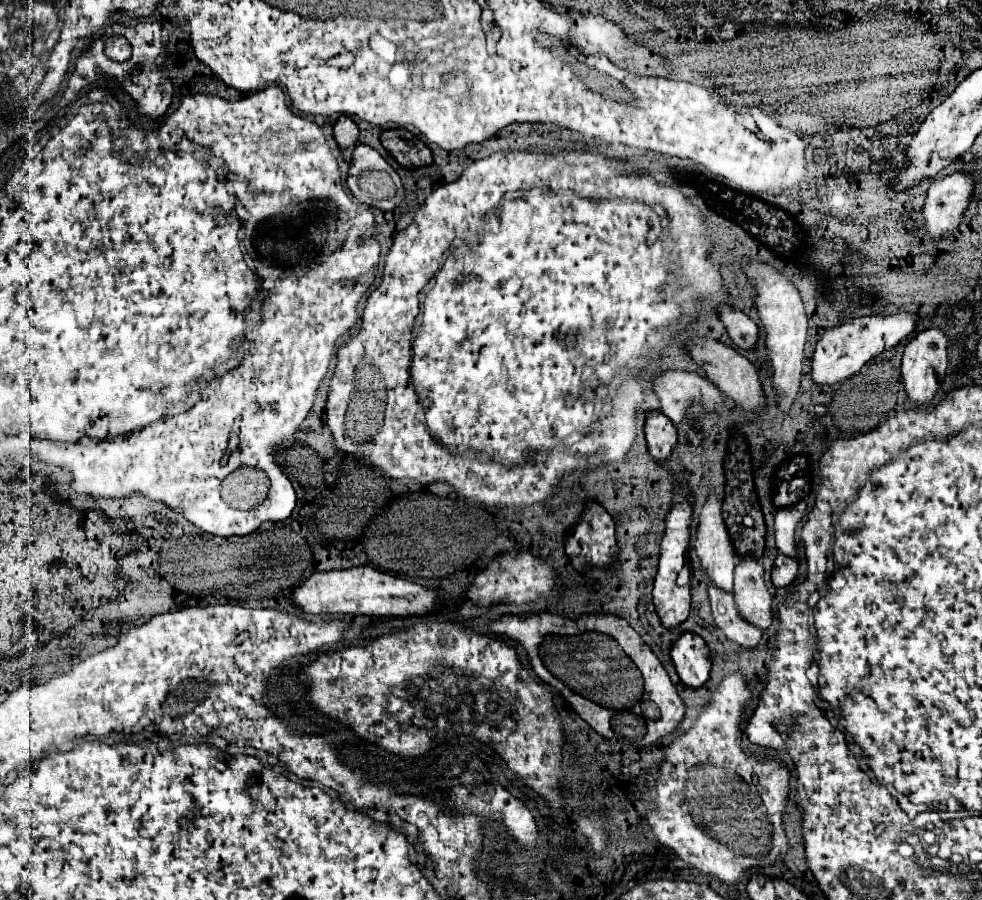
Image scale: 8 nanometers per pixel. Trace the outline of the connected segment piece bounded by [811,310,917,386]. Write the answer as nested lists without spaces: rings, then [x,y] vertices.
[[[895,312],[887,316],[865,316],[865,318],[853,318],[843,324],[837,324],[829,330],[825,330],[817,344],[811,358],[811,378],[819,386],[833,386],[855,372],[863,368],[865,362],[875,358],[877,354],[891,350],[895,344],[899,344],[903,338],[907,338],[917,324],[917,314],[911,312]]]

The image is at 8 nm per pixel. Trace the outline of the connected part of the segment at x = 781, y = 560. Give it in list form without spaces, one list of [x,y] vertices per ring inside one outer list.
[[[777,554],[775,566],[773,566],[773,572],[771,572],[771,582],[777,588],[789,586],[797,578],[797,570],[799,570],[799,564],[797,564],[795,558],[787,558],[783,554]]]

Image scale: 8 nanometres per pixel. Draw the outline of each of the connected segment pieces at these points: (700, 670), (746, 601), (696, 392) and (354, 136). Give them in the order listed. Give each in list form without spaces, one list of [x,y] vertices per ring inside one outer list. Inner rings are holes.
[[[685,632],[673,644],[671,658],[675,662],[679,678],[689,688],[701,688],[709,680],[711,658],[709,658],[709,648],[701,636]]]
[[[743,558],[735,568],[735,606],[749,624],[765,630],[773,622],[771,594],[765,588],[763,566],[759,560]]]
[[[665,370],[653,376],[653,390],[661,402],[661,412],[667,414],[673,424],[683,422],[685,410],[695,396],[705,396],[705,402],[721,400],[721,392],[709,380],[705,382],[695,372],[683,370]]]
[[[339,116],[339,120],[333,126],[333,138],[341,148],[341,154],[347,162],[351,162],[351,152],[359,142],[359,130],[357,124],[349,116]]]

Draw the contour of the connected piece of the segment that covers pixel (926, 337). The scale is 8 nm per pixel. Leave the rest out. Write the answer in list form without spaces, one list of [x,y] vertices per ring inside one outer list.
[[[929,328],[925,332],[919,332],[903,352],[903,366],[901,366],[901,376],[905,382],[905,390],[909,398],[917,404],[927,404],[939,390],[939,382],[945,376],[947,370],[947,336],[939,328]]]

